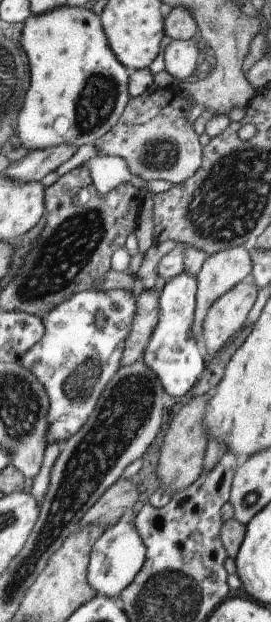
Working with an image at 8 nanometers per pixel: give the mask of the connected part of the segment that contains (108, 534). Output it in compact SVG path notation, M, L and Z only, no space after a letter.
M130 516L118 519L112 526L106 527L94 541L89 552L86 578L88 584L97 593L118 598L121 590L133 581L145 559L145 546L135 529Z

